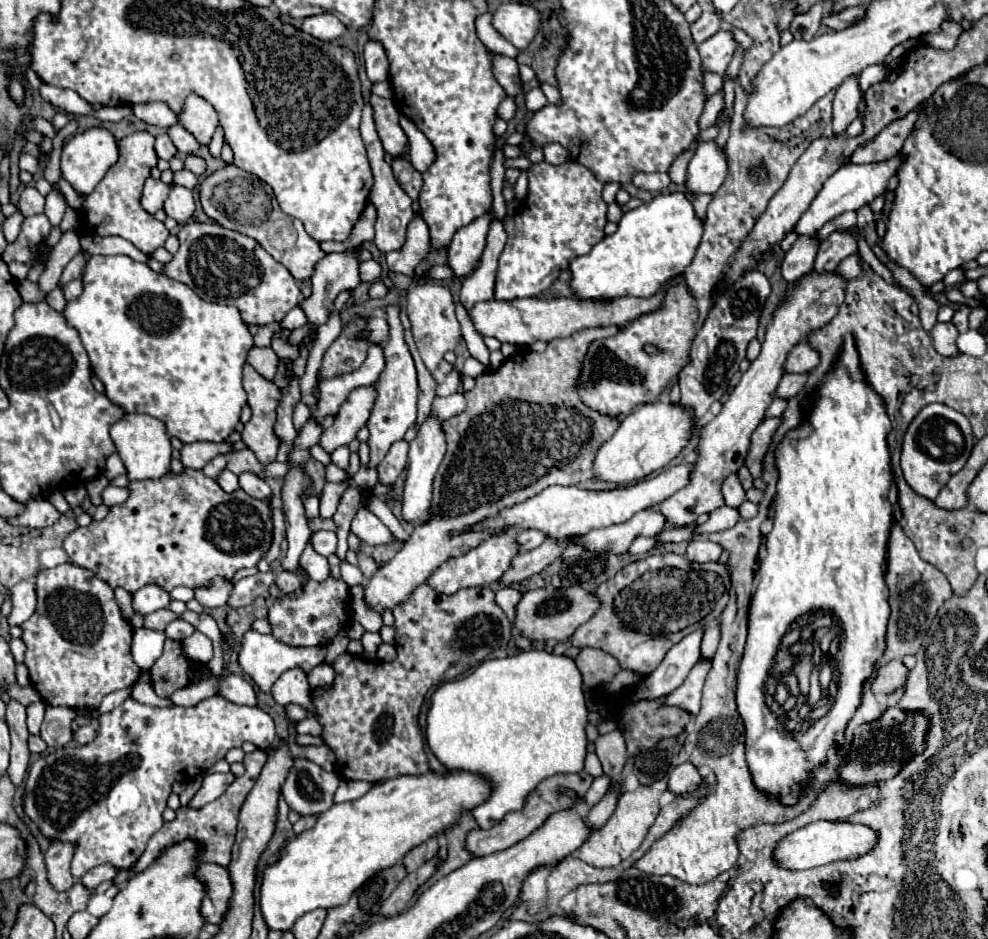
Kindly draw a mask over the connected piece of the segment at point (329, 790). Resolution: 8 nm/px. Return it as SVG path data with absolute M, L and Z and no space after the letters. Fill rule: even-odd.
M295 759L295 765L293 765L293 769L291 769L281 793L283 793L285 801L287 801L287 805L295 813L319 817L319 815L323 815L325 811L329 811L333 807L333 795L335 795L339 783L341 783L341 777L337 773L327 773L313 761Z

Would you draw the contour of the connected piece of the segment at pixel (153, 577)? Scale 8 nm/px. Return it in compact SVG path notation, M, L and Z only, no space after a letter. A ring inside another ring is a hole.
M185 469L181 475L167 473L157 481L133 481L129 491L129 499L111 507L105 519L91 521L87 527L77 527L63 543L71 563L91 569L113 587L123 587L131 593L149 583L161 585L167 591L173 591L177 585L195 589L207 585L215 575L231 579L239 569L255 567L271 545L273 523L269 505L245 495L241 489L235 493L221 491L217 481L205 477L203 471Z

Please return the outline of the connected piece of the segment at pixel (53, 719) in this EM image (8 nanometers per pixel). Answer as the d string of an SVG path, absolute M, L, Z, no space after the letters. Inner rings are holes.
M47 707L45 721L41 725L41 737L51 749L61 749L73 739L71 723L75 715L77 713L69 707Z

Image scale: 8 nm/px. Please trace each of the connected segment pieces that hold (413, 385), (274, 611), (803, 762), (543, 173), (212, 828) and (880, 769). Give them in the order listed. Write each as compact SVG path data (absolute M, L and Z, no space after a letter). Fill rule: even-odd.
M387 305L387 323L389 323L389 341L383 345L385 349L385 371L375 383L377 389L377 401L371 411L371 417L367 421L367 427L371 431L369 435L369 447L371 447L371 461L369 465L379 465L389 447L395 441L401 441L405 431L415 423L417 419L417 373L415 373L415 363L409 353L409 347L403 339L403 325L399 319L399 307L397 305Z
M333 577L317 583L313 579L307 581L301 593L285 595L273 603L269 609L269 623L273 627L273 637L287 645L325 645L329 643L337 631L341 621L347 621L349 613L349 587L343 581L335 581Z
M835 365L821 379L819 387L823 387L823 395L817 399L817 405L813 405L805 423L799 429L789 431L775 451L779 483L773 501L773 529L765 537L767 557L759 561L759 581L749 611L749 635L737 673L737 711L745 723L747 765L755 787L777 799L781 805L795 805L809 781L809 771L827 763L827 751L837 745L835 735L845 731L849 719L859 709L863 683L887 649L889 589L885 585L885 555L891 533L891 503L887 495L893 483L887 433L891 423L885 405L873 387L867 381L851 381L845 367ZM801 615L807 619L813 617L813 633L839 633L841 643L841 651L837 651L835 657L839 671L837 695L829 711L819 719L789 717L789 711L785 711L783 705L767 703L765 699L765 679L769 679L769 667L773 667L777 647L781 645L785 631L789 631Z
M543 161L531 167L525 207L505 219L509 239L499 259L495 299L511 301L541 295L573 259L587 255L605 237L607 203L601 199L601 191L603 183L593 171L575 161L557 167Z
M257 749L257 751L249 753L249 755L245 755L245 761L243 761L243 763L245 763L245 775L239 777L239 779L225 791L225 795L221 795L221 797L215 799L213 803L207 803L207 805L201 807L201 809L179 807L179 809L177 809L177 817L175 817L173 821L169 821L169 823L163 823L163 827L149 839L147 849L145 849L145 853L137 859L133 871L137 873L137 871L147 869L147 867L153 863L153 859L155 859L165 847L169 847L169 845L173 845L173 843L179 843L179 841L183 841L183 839L197 839L197 841L203 841L205 853L203 853L201 861L227 865L227 863L231 861L233 843L229 843L229 841L235 839L239 809L241 809L241 805L243 805L247 793L253 789L253 785L255 785L259 773L261 773L265 761L267 761L267 753L261 751L261 749Z
M891 707L877 719L877 723L869 723L869 727L861 727L857 731L853 747L847 755L847 763L839 769L839 775L845 783L857 783L857 781L869 781L877 783L883 779L889 779L899 773L899 769L913 759L917 751L923 747L923 733L927 731L927 719L923 715L905 715L899 707Z

